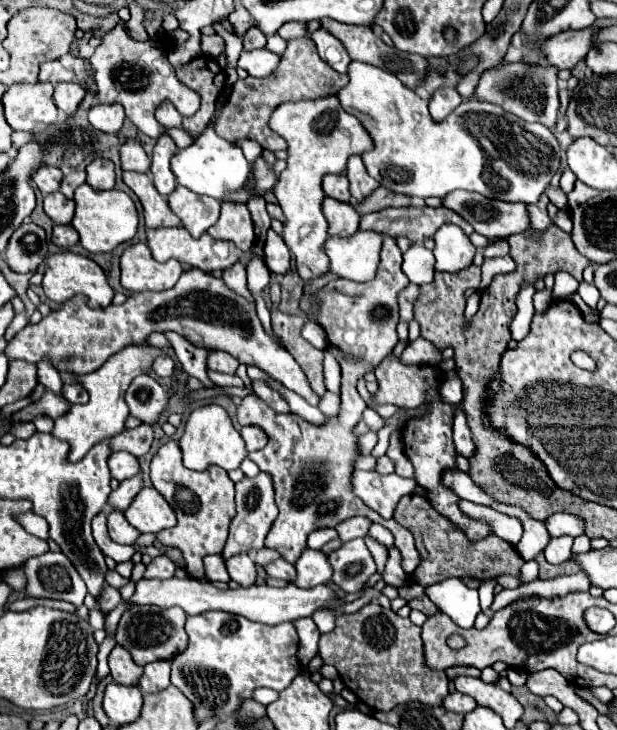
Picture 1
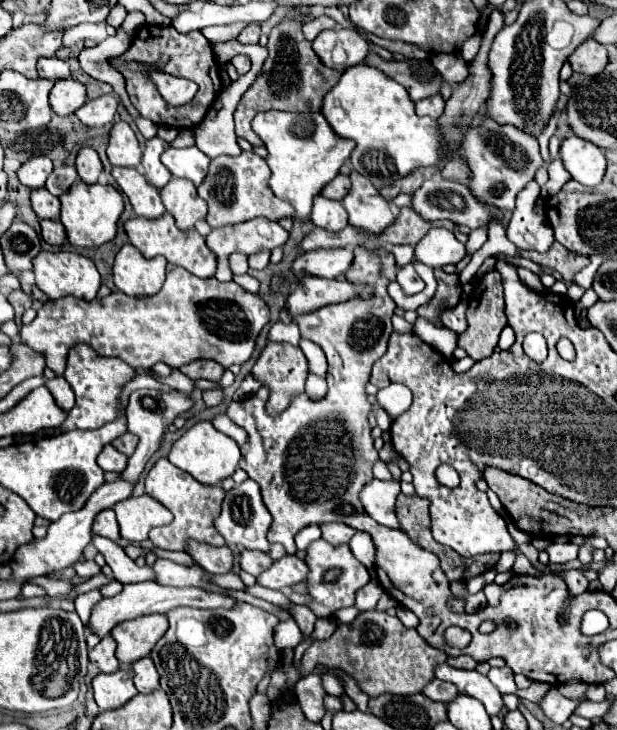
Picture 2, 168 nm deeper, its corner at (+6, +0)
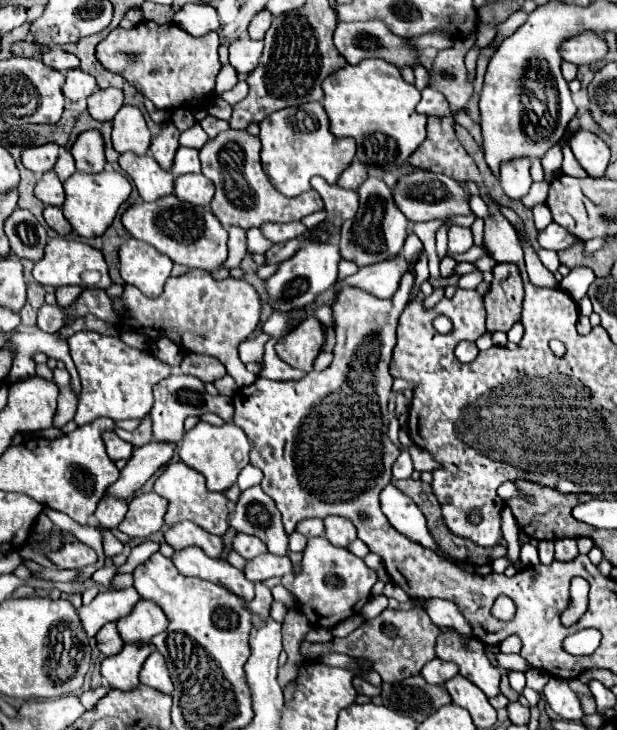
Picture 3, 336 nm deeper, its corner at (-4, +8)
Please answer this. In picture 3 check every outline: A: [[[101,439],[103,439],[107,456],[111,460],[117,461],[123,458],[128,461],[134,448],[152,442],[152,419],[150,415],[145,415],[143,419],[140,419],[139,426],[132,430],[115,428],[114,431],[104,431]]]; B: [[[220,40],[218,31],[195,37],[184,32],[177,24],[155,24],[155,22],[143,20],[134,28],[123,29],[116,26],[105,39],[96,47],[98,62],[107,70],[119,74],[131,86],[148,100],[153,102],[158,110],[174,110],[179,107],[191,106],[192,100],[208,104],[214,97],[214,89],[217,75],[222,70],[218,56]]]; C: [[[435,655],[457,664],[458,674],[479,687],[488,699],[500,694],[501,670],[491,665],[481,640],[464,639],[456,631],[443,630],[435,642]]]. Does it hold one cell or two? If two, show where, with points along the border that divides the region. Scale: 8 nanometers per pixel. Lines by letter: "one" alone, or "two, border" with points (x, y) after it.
A: two, border (115, 430), (122, 439), (134, 447)
B: one
C: one

